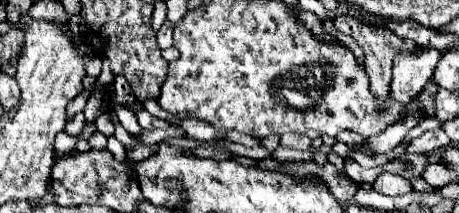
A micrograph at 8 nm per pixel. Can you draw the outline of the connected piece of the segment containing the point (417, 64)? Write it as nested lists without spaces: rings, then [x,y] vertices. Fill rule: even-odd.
[[[426,49],[422,55],[398,55],[392,67],[392,99],[400,105],[406,105],[418,97],[418,91],[422,91],[432,79],[440,57],[442,55],[436,49]]]

